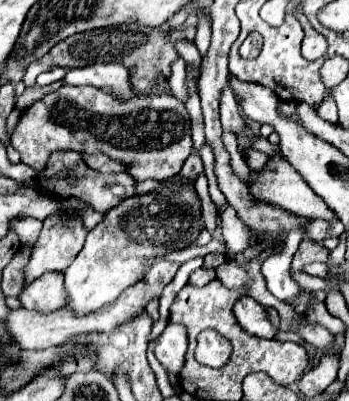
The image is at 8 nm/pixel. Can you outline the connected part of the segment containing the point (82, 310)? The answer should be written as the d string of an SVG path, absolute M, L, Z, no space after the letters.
M178 180L164 182L164 188L160 192L134 196L130 200L124 200L114 212L104 216L104 224L96 226L86 236L86 244L76 256L76 260L70 264L70 268L64 272L64 290L66 290L66 308L70 308L76 316L86 316L94 312L96 308L116 300L120 292L124 292L130 284L136 284L144 272L146 272L146 260L148 258L160 258L162 254L168 254L172 250L182 250L198 238L198 232L202 228L202 218L194 214L198 208L198 194L192 184L178 184Z

